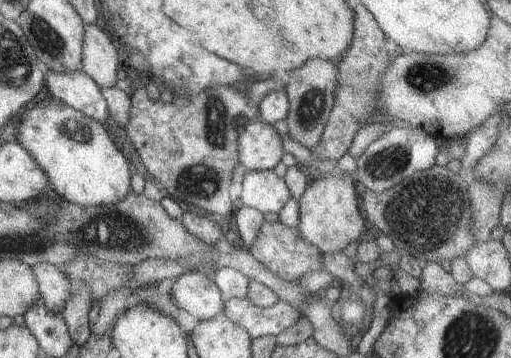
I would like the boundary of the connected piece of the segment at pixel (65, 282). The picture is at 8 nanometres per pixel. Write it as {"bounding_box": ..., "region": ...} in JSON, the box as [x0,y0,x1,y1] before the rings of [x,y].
{"bounding_box":[32,264,72,314],"region":[[[51,264],[33,265],[32,270],[39,282],[43,304],[47,304],[49,312],[57,314],[59,310],[64,309],[72,296],[69,276],[64,274],[59,266]]]}

